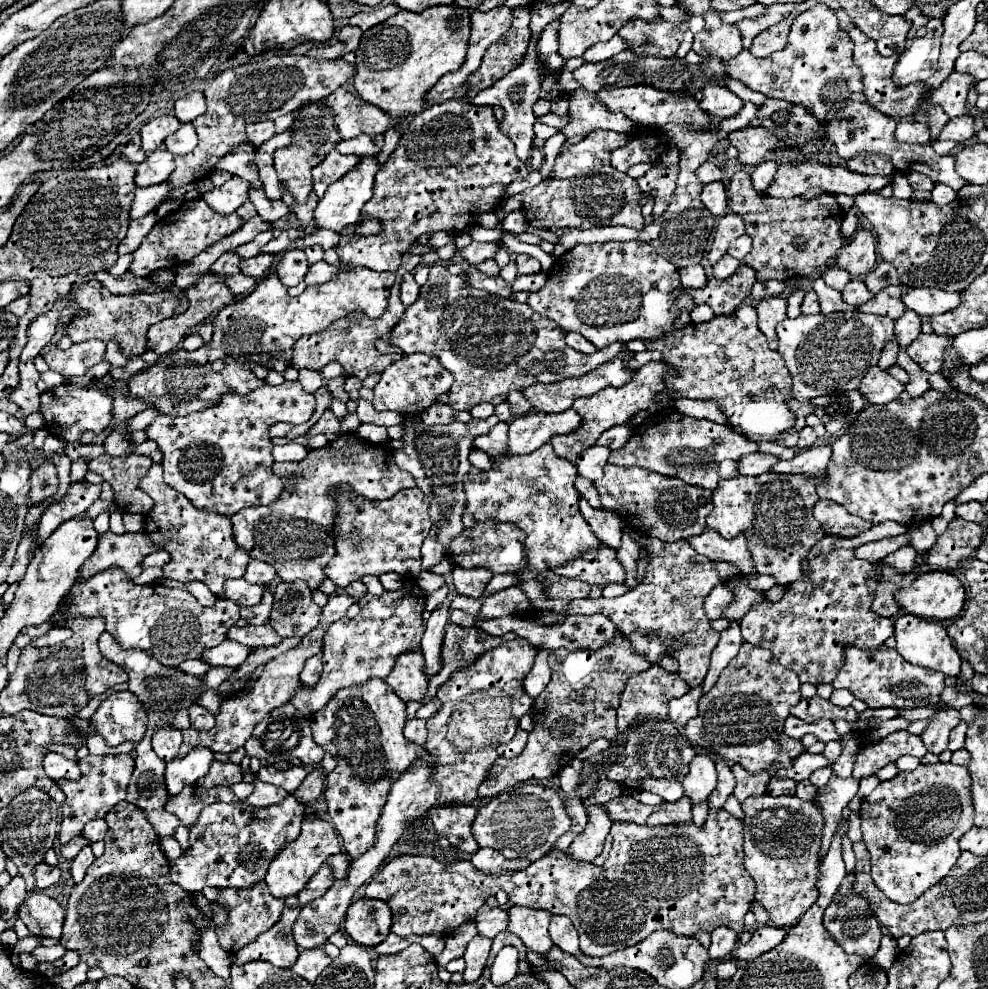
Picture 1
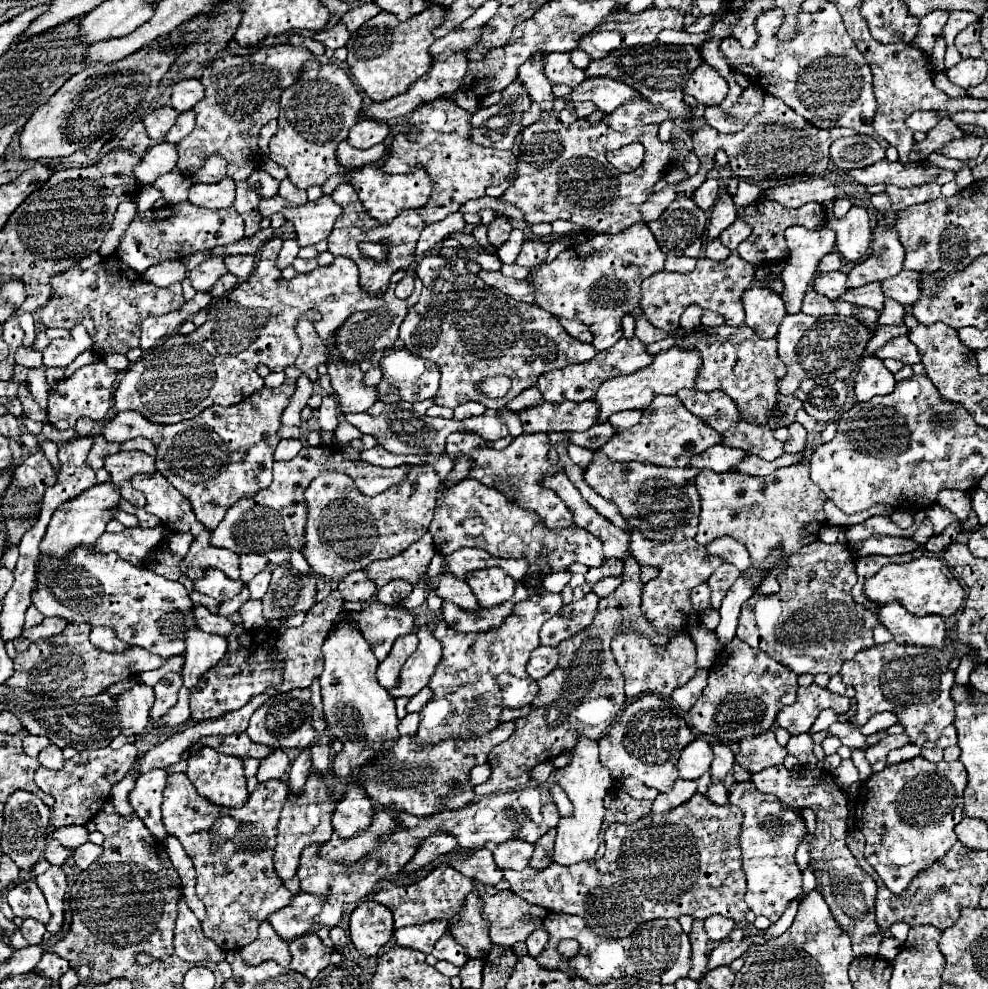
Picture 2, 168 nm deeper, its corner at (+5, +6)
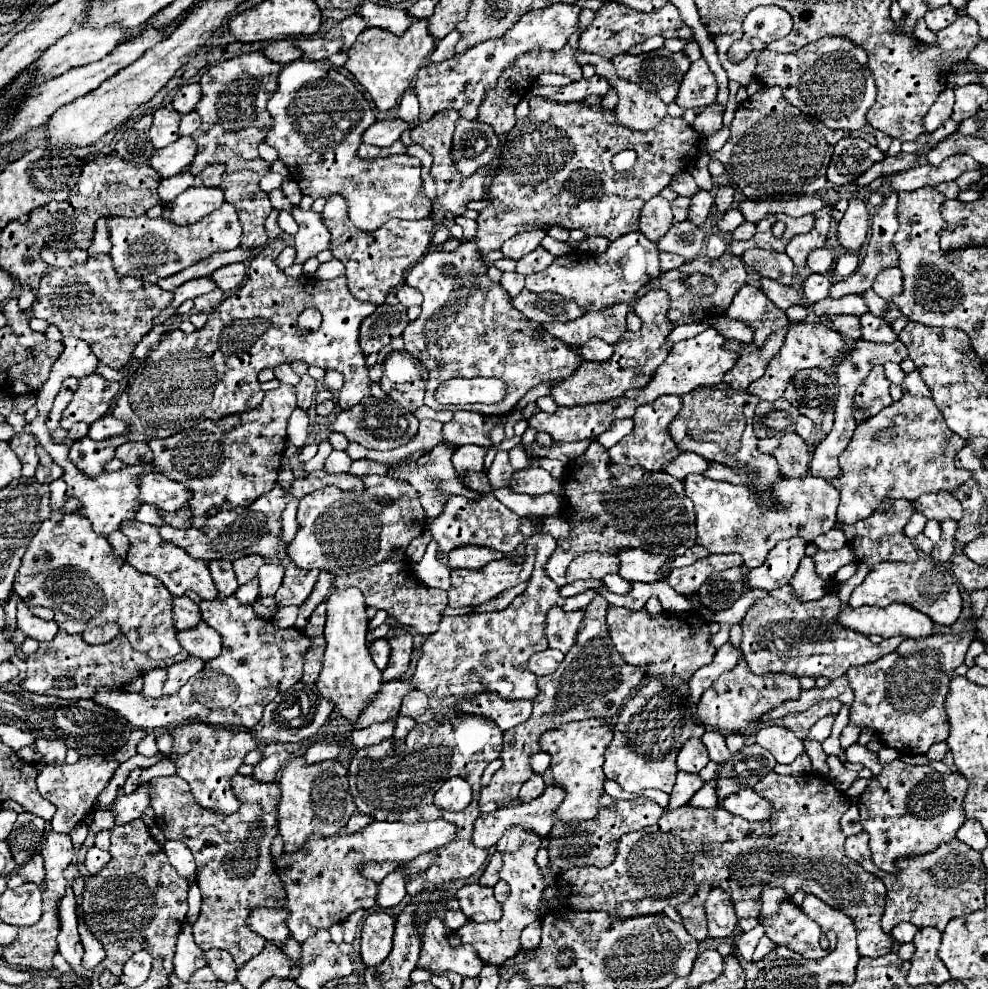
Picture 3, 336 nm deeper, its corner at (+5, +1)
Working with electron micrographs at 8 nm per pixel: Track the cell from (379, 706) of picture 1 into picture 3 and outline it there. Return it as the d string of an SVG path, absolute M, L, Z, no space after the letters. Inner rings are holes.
M357 588L347 590L333 590L327 600L327 626L325 626L325 640L327 650L323 658L323 672L317 680L317 690L335 702L337 710L355 724L355 718L363 712L363 706L375 698L381 688L381 670L373 664L369 650L367 650L367 624L369 618L365 614L367 604L363 594Z

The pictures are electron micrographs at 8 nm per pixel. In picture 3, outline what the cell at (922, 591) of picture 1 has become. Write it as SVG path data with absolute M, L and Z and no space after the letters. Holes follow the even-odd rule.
M917 560L913 564L905 562L879 562L875 568L867 574L863 584L859 584L851 598L849 606L887 606L891 602L905 602L911 604L913 608L921 610L927 614L935 624L941 626L951 626L959 614L961 614L961 592L953 580L953 574L949 572L947 566L943 566L937 560Z

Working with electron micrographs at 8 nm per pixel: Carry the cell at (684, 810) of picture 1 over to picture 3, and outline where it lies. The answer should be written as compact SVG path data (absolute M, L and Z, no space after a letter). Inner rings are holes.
M679 772L676 776L675 788L671 792L669 800L669 810L675 810L683 804L689 802L689 798L703 786L703 778L699 774L689 774L689 772Z

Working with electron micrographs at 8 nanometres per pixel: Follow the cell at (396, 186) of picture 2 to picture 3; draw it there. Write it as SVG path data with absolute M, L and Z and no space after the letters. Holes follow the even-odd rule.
M299 58L285 64L277 78L277 90L267 102L267 110L273 114L273 126L265 144L279 152L279 160L287 164L301 192L311 198L341 194L347 202L349 220L359 230L377 230L391 218L419 220L431 214L431 202L423 192L421 162L417 158L405 154L375 160L357 158L361 136L375 122L375 114L355 84L327 60L311 62Z

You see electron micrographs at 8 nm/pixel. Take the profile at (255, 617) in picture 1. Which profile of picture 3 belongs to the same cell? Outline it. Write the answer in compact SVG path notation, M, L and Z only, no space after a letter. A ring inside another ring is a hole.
M263 564L259 568L259 586L261 586L261 596L273 596L277 592L277 588L283 582L283 574L285 574L285 566L281 564Z

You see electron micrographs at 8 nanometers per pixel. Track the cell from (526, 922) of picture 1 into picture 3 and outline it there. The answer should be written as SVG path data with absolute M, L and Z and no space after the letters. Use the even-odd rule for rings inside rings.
M479 882L465 884L457 890L461 910L473 922L487 922L501 918L501 904L493 896L493 888L481 886Z

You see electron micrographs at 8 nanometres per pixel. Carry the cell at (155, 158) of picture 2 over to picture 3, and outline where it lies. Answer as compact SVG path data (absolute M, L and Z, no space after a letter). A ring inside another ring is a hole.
M181 136L167 148L155 150L151 156L151 166L161 174L161 178L169 178L183 172L193 162L195 154L197 154L195 140L189 136Z

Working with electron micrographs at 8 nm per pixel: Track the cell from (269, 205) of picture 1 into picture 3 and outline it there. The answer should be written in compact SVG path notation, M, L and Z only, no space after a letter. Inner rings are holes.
M267 172L263 178L261 178L261 190L265 192L271 192L275 188L279 188L283 182L283 176L281 174L275 174L275 172Z

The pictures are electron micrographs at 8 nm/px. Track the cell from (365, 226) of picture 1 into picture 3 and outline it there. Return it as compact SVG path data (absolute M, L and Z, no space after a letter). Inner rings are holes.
M331 196L327 198L327 204L321 212L323 224L331 232L331 252L337 260L345 266L347 286L351 294L363 302L375 302L377 306L383 304L383 298L387 298L389 290L399 286L409 266L413 266L429 248L431 244L431 230L433 230L433 218L421 218L421 220L389 220L379 230L363 232L351 224L347 218L347 202L343 198Z

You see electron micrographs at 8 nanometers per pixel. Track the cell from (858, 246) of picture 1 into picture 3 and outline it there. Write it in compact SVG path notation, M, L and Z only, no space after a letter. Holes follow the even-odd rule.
M849 200L849 206L837 224L839 244L849 252L859 252L859 248L867 238L867 230L869 230L869 212L865 202Z

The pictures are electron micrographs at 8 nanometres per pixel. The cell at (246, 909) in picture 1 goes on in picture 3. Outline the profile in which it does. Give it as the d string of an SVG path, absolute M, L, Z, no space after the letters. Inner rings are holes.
M235 774L231 778L231 788L239 800L239 810L235 814L217 814L209 808L203 808L195 802L187 782L179 776L165 776L165 778L153 778L151 780L151 806L155 810L155 822L163 830L167 840L179 840L183 842L197 864L197 884L203 894L203 906L199 920L193 924L193 936L195 942L203 950L225 950L233 956L237 968L241 968L247 960L257 956L265 948L265 940L257 934L251 934L247 930L247 914L251 912L251 906L263 906L269 896L283 898L283 886L279 886L279 876L275 874L273 858L271 858L271 840L277 836L277 802L279 802L279 786L275 782L259 782L255 778Z

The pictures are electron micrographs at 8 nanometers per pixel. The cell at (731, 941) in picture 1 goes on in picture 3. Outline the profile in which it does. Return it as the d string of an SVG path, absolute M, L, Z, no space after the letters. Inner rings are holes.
M715 886L705 900L705 914L707 914L707 926L711 938L725 940L733 936L737 928L737 914L733 908L731 894Z

